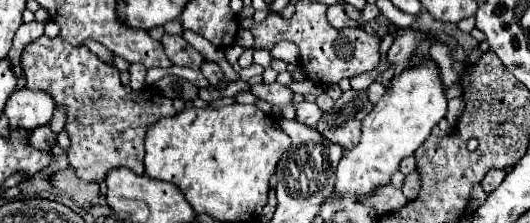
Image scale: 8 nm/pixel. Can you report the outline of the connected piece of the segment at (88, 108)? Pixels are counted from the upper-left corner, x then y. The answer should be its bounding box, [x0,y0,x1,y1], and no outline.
[22,37,174,183]

